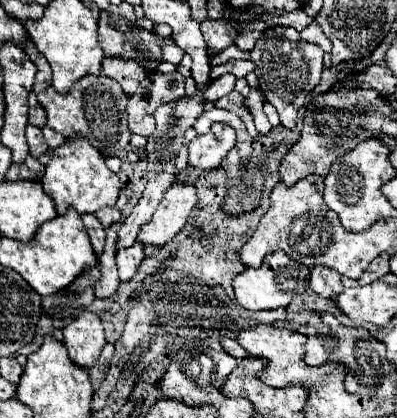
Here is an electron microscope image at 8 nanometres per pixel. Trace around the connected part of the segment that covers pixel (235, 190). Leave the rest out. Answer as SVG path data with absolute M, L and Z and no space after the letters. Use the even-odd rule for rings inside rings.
M209 109L209 111L203 111L197 121L225 121L227 125L231 125L237 133L237 145L233 147L233 153L227 153L227 157L221 161L221 167L225 169L227 173L227 195L223 199L223 213L227 215L239 215L239 213L249 213L253 209L257 209L261 205L261 199L263 199L263 191L265 191L265 177L261 173L261 169L257 165L253 165L251 161L251 155L253 155L253 139L249 137L243 121L239 119L237 113L231 113L231 111L225 111L225 109Z

